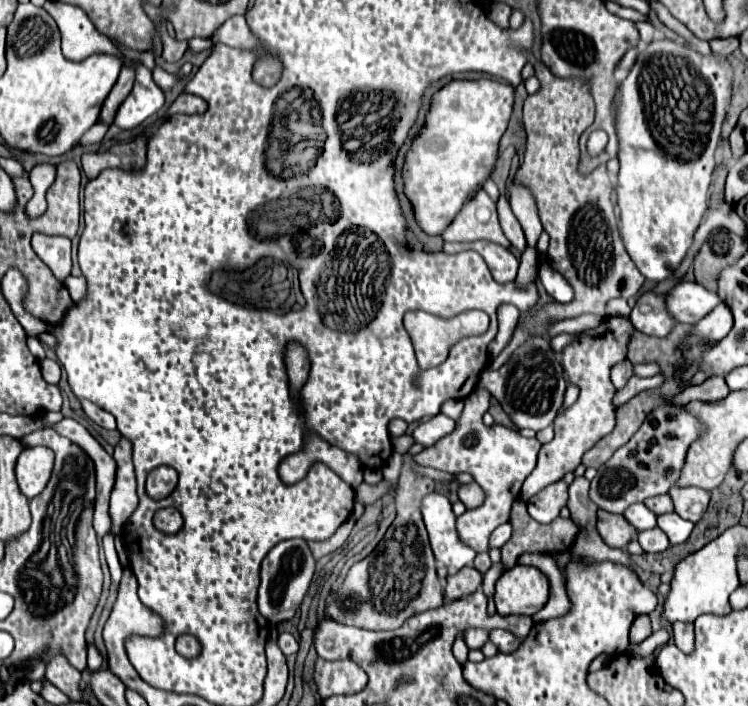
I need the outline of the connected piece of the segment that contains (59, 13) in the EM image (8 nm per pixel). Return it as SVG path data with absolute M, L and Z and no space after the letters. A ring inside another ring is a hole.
M48 1L46 3L48 13L54 17L54 21L60 27L62 35L62 53L72 59L80 61L90 57L92 53L114 53L116 57L122 57L112 43L108 43L92 25L88 15L68 3Z

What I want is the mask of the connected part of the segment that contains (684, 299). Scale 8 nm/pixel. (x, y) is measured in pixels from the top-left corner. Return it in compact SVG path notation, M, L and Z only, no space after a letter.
M692 281L678 283L670 291L670 301L666 301L666 305L670 305L670 313L678 317L678 323L688 325L696 325L720 303L722 301L716 297L716 293L710 293L706 287Z

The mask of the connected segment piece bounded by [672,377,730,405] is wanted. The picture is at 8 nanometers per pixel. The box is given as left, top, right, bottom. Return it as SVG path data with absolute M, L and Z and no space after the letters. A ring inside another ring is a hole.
M710 377L706 379L702 385L696 385L696 387L688 387L686 391L678 393L672 403L678 403L678 405L686 405L694 399L698 401L720 401L724 399L726 395L730 393L726 381L722 377Z

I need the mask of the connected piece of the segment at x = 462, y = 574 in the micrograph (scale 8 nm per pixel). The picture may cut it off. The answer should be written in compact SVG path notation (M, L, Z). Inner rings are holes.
M464 567L448 575L448 585L444 589L448 599L460 599L474 593L482 585L482 575L474 567Z

